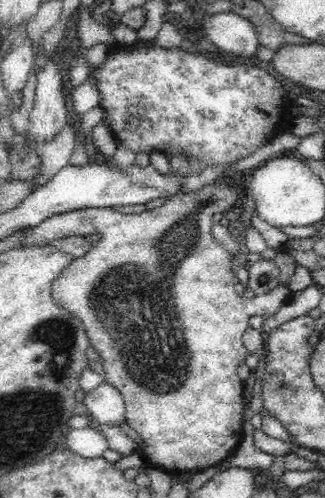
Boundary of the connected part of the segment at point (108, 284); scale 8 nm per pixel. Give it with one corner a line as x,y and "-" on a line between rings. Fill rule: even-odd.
236,175
234,178
226,180
215,180
213,184
209,184
202,188
202,190
196,193
189,194
176,194
171,199
167,200
163,205
154,208
153,210
143,211
139,214
123,214
115,212
112,208
95,208
70,211
64,214
51,216
37,224
32,231
27,234
22,242
21,246
28,247
28,244
40,244
40,242
52,242
52,240
58,240
58,238
85,236
86,234
100,233
101,238
95,244
92,244
87,254
84,254
81,258
76,258
66,268
60,270
60,274
54,278
52,282
52,301
60,307
60,309
78,317
82,321
82,329
86,333
88,339
88,346
91,346
98,352
98,356
102,358
102,366
104,369
105,382
116,387
120,394
123,396
125,402
125,422
133,428
142,440
142,445
138,446
136,451
144,455
143,461
146,467
154,466
157,469
166,471
171,476
176,474
185,473
190,470
196,474
199,471
214,467
215,464
219,464
224,460
232,456
234,448
239,446
241,442
243,430
242,430
242,417
243,410
246,407
244,403
244,386
240,380
238,367
245,362
246,351
244,351
244,345
242,345
242,335
249,327
249,318
254,315
261,317
269,317
275,312
280,310
280,307
290,298
292,290
289,289
288,284
278,284
276,288
270,290
264,296
257,297
253,303
246,303
243,297
240,297
235,289
234,285
237,282
236,271
232,266
232,255
228,253
225,246
222,246
210,233
210,227
212,226
212,216
214,213
224,212
229,214
232,209
232,204
236,201
241,193
243,193
243,187
241,187
241,176
-
162,276
162,308
146,308
152,304
152,298
154,294
158,292
158,284
160,280
154,280
154,278
160,278

